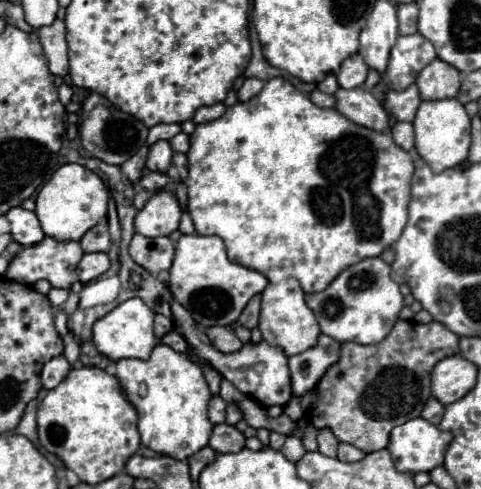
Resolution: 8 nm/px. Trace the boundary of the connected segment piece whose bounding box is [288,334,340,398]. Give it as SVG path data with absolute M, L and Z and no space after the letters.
M320 336L318 342L302 354L290 356L288 366L292 372L292 390L300 398L314 390L324 372L340 360L340 344L330 336Z

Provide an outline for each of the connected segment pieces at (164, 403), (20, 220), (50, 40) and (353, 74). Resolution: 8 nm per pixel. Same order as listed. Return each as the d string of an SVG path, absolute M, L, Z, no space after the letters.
M158 344L152 350L150 360L118 360L116 378L138 412L138 430L146 448L156 454L172 456L174 460L188 460L208 446L214 424L208 420L206 408L212 394L202 376L200 364L174 352L170 346Z
M12 208L6 218L10 220L10 234L12 238L22 244L22 246L32 246L38 244L44 238L42 226L38 222L38 216L30 210L24 208Z
M56 20L50 26L38 28L38 38L48 58L48 70L54 76L68 74L68 58L66 58L66 28L62 20Z
M354 54L342 62L342 68L336 78L340 88L358 88L358 86L364 86L366 74L368 74L366 62L362 60L360 54Z

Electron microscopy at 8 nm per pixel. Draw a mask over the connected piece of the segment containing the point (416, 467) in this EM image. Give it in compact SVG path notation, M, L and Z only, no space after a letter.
M424 418L408 420L390 432L388 452L400 472L430 472L442 466L452 432L444 432Z

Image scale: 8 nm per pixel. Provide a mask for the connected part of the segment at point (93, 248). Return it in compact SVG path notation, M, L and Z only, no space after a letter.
M108 222L96 224L96 228L92 228L92 232L88 232L88 236L84 236L84 240L80 240L80 246L84 252L108 252L108 248L110 248Z

